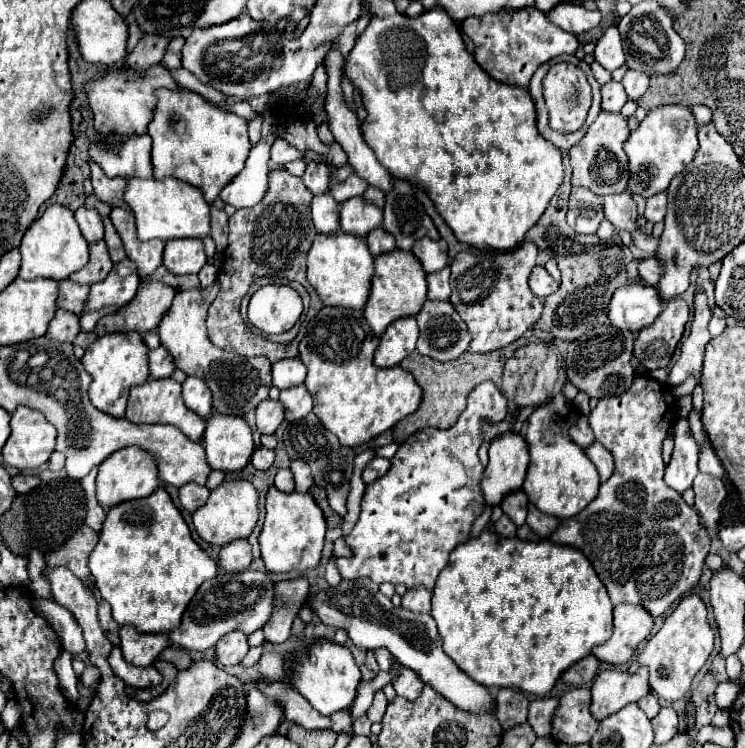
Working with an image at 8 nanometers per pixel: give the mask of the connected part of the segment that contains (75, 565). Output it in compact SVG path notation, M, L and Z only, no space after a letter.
M83 525L75 531L71 539L67 539L57 551L51 551L45 555L45 563L63 563L65 567L71 567L71 571L81 579L89 579L89 553L93 551L97 543L97 531L93 531L89 525Z

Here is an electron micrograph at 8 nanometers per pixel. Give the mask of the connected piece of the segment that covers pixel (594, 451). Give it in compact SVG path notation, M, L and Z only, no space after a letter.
M597 441L593 445L589 445L585 449L585 453L595 463L595 467L597 467L599 475L601 475L601 481L607 481L611 477L611 471L613 471L613 457L611 457L611 453Z

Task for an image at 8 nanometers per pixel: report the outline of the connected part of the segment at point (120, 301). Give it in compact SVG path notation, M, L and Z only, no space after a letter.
M125 259L123 273L117 267L113 267L111 273L107 275L107 279L91 285L91 293L89 293L87 301L83 303L81 315L91 313L91 311L99 311L103 307L127 305L135 297L139 281L141 279L135 273L135 263L129 263L129 259Z

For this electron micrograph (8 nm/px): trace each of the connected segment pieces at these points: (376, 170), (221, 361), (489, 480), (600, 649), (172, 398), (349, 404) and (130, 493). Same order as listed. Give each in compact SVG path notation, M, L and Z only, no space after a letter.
M331 45L331 49L325 53L325 59L323 59L323 65L325 65L325 71L327 71L327 93L325 93L325 111L327 111L327 123L329 123L329 129L335 137L335 141L343 147L343 151L347 153L349 157L349 167L353 169L353 173L357 177L361 177L363 181L367 181L367 185L371 187L377 187L381 189L383 193L387 191L393 191L393 179L389 175L387 169L383 169L379 165L379 161L375 159L373 151L367 147L367 143L363 141L361 137L361 129L359 129L359 119L357 115L347 107L345 103L345 97L343 97L343 89L341 89L341 79L343 79L343 65L345 65L345 57L341 55L339 47L337 45Z
M217 281L209 287L177 291L171 309L163 315L157 327L157 333L161 337L161 345L165 345L171 351L177 369L185 371L191 377L199 377L207 383L207 387L213 393L215 411L241 417L247 411L257 409L257 405L267 399L267 393L271 389L271 363L263 357L233 357L233 353L227 353L209 341L203 323L217 291Z
M515 431L495 437L489 447L489 465L481 479L485 503L499 505L505 493L521 489L527 465L529 447L525 437Z
M617 605L613 611L613 635L607 643L597 645L593 649L593 655L599 661L611 663L611 665L623 665L627 663L637 645L651 633L653 619L643 611L643 607L635 605Z
M167 377L167 379L149 379L143 385L131 387L125 417L131 423L169 423L169 425L175 425L191 441L201 441L203 431L205 431L205 421L199 419L199 415L195 415L193 411L189 411L185 407L183 397L181 397L181 385L171 377Z
M323 307L323 309L321 309L321 311L319 311L319 313L317 313L317 315L315 315L311 321L309 321L307 331L305 331L305 337L303 337L303 339L301 339L301 343L299 343L299 359L301 359L301 361L305 363L305 367L307 367L305 385L307 385L309 393L311 393L311 397L313 397L313 413L319 417L319 421L323 423L323 427L325 427L327 431L331 431L333 435L337 435L339 443L343 443L343 445L347 445L347 447L357 447L357 445L369 443L373 437L381 435L383 431L393 429L393 427L395 427L395 425L397 425L401 419L405 419L407 415L415 413L415 411L419 409L421 399L423 399L423 391L421 391L421 387L415 383L415 377L413 377L409 371L405 371L403 367L379 369L379 367L375 367L375 365L373 365L373 353L375 353L377 345L379 345L379 341L377 341L375 333L371 331L369 323L365 321L363 311L355 311L355 309L343 309L343 307Z
M127 447L127 449L115 451L115 455L109 455L99 465L97 499L107 511L107 507L113 507L115 503L147 497L155 489L159 489L159 485L161 485L161 481L159 481L159 475L157 475L157 459L155 459L155 455L149 455L149 451L139 449L139 447Z

